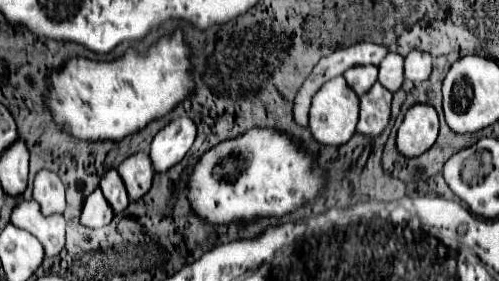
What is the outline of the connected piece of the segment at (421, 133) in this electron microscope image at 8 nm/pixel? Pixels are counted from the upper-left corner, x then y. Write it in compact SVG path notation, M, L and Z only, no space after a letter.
M414 104L408 108L398 128L396 146L408 158L424 154L438 136L438 114L430 104Z

